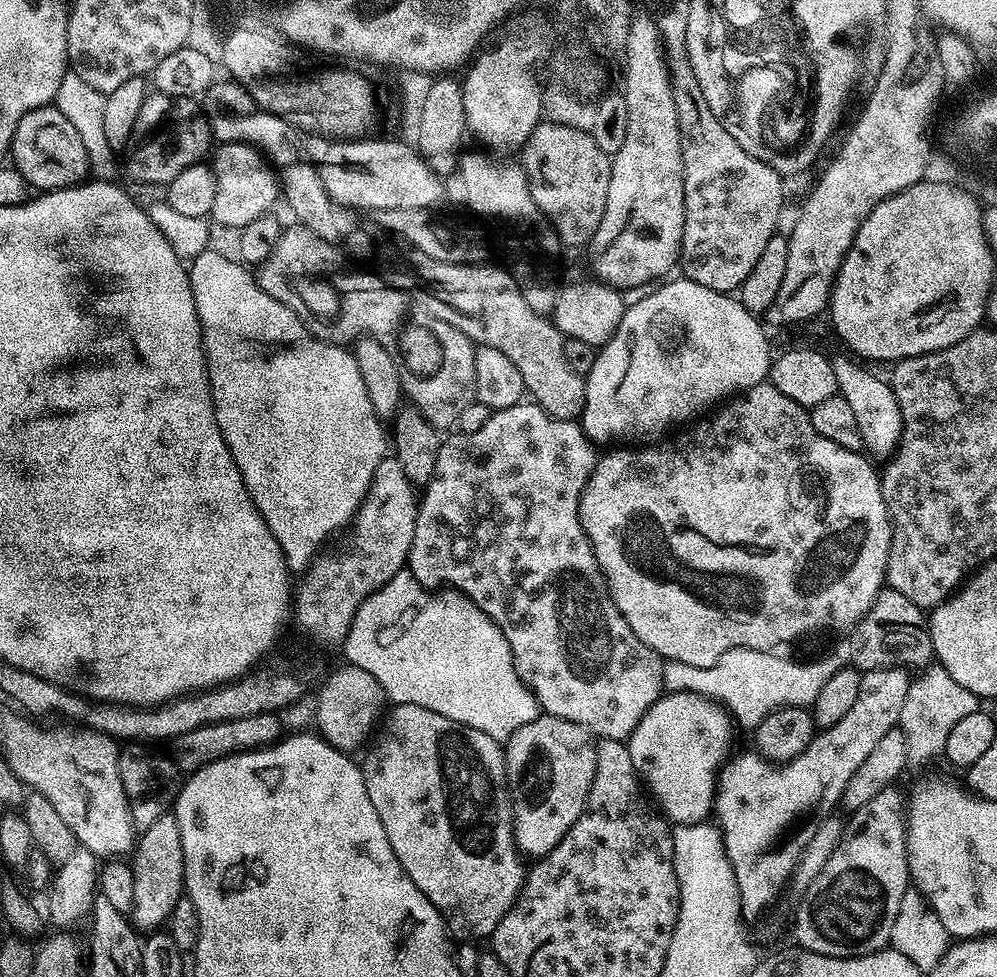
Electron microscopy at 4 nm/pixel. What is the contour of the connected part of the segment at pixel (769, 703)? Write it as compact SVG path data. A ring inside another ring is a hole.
M735 648L726 650L714 666L686 666L686 662L667 661L664 665L664 692L697 692L723 704L734 715L735 721L748 730L755 730L760 723L780 708L803 708L818 698L818 690L842 666L842 660L828 656L813 664L799 664L776 656L775 651Z

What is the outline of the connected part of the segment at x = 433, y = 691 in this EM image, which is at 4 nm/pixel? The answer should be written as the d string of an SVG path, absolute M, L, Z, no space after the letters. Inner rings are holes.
M405 570L394 574L394 578L390 578L390 582L386 582L378 590L374 590L374 594L370 594L360 603L358 610L354 614L354 622L350 622L350 630L346 634L342 645L342 651L344 651L345 656L343 659L349 665L361 667L362 670L366 670L367 673L371 674L376 680L381 693L385 697L388 695L392 699L391 703L393 705L413 704L414 706L422 706L426 710L434 710L434 714L442 714L442 718L450 718L462 726L470 726L474 730L482 730L482 734L490 734L493 742L507 742L518 729L526 726L526 722L534 722L537 716L541 715L542 709L532 689L523 682L518 683L516 659L512 657L512 651L507 646L488 648L488 640L484 636L480 636L476 640L476 616L478 617L476 604L464 593L455 590L424 588L418 582L418 578L414 578L412 572Z

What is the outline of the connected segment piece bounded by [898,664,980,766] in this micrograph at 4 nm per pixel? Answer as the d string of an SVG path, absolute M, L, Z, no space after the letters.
M939 664L925 667L917 676L919 677L915 677L908 685L898 725L906 738L907 760L912 766L920 766L937 755L940 756L954 726L980 709L980 698L955 682Z

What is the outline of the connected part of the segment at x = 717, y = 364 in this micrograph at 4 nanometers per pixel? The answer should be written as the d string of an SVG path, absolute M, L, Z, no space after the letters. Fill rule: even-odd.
M683 278L671 280L669 279L667 282L653 287L652 292L646 294L646 298L642 298L642 302L634 302L633 304L627 305L624 309L624 317L618 326L618 330L604 343L604 347L597 351L594 366L589 370L584 381L584 385L586 386L586 402L584 403L584 412L580 415L578 421L580 427L584 429L584 433L593 442L599 442L599 440L616 440L612 442L644 442L647 441L644 440L647 436L656 436L652 438L663 437L665 435L663 432L671 424L681 423L680 425L683 425L685 422L707 413L709 410L715 409L721 402L727 401L729 398L741 392L745 392L748 388L763 384L769 379L770 355L768 356L768 336L764 333L763 326L756 321L759 319L753 313L747 312L740 305L739 299L727 291L711 288L710 286L698 286L698 282L685 280Z

